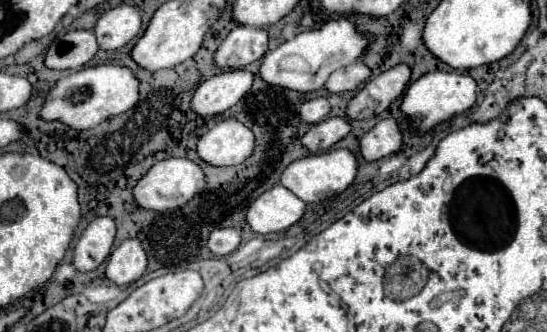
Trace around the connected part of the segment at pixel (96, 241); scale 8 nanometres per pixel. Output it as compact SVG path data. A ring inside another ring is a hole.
M112 217L94 219L80 235L74 247L74 267L78 271L94 271L110 255L116 239L116 223Z

